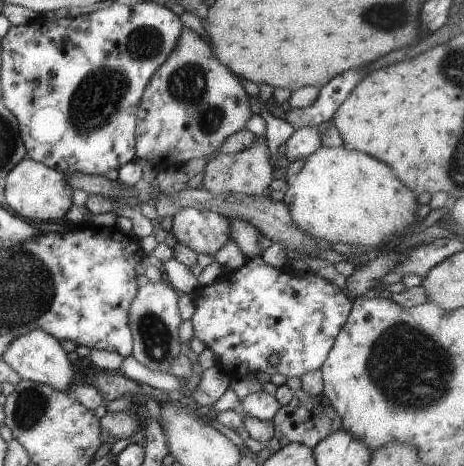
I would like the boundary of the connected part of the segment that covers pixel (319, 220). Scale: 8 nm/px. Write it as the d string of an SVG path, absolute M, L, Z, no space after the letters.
M321 145L305 160L301 171L289 181L283 201L291 212L292 220L313 238L325 239L331 244L341 242L379 248L391 235L403 232L417 221L420 207L417 195L395 175L394 169L376 157L344 146L328 148Z

